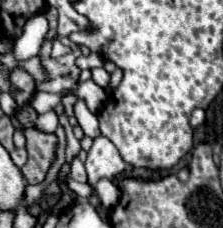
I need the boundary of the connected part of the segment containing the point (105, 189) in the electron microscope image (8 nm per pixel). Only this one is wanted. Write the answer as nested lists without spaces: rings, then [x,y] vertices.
[[[101,178],[101,180],[97,182],[95,190],[97,190],[97,194],[99,194],[99,198],[101,198],[101,204],[103,204],[105,208],[113,208],[113,206],[117,204],[119,196],[121,196],[117,184],[115,184],[113,180],[109,180],[109,178]]]

